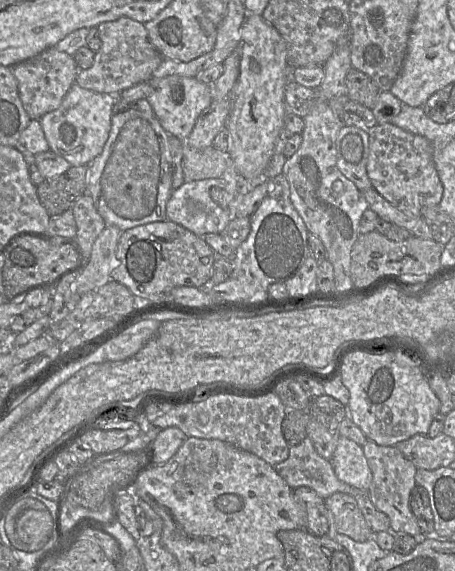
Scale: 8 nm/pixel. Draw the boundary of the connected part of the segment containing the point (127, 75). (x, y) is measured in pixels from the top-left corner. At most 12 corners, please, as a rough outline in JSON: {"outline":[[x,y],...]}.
{"outline":[[143,23],[96,29],[101,48],[77,85],[120,95],[152,79],[164,58]]}

